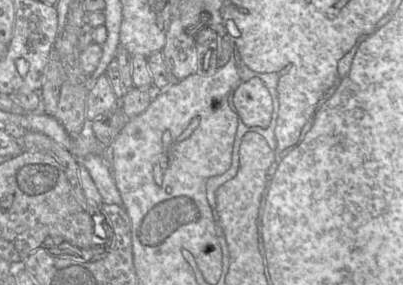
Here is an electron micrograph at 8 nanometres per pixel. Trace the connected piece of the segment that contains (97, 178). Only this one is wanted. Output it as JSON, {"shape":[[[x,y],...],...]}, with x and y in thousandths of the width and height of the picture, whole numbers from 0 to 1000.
{"shape":[[[228,540],[208,547],[196,561],[218,596],[251,681],[256,709],[261,716],[300,716],[298,677],[285,646],[275,589],[261,558]]]}

